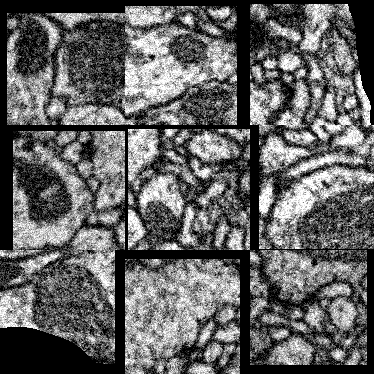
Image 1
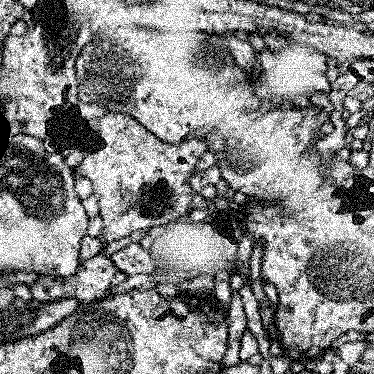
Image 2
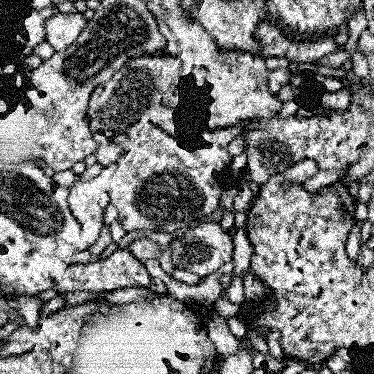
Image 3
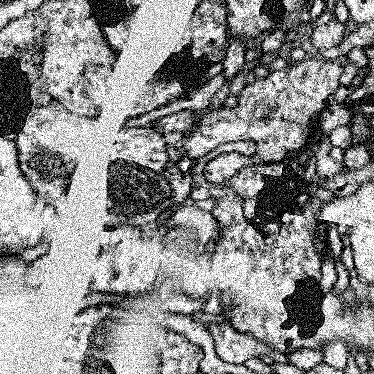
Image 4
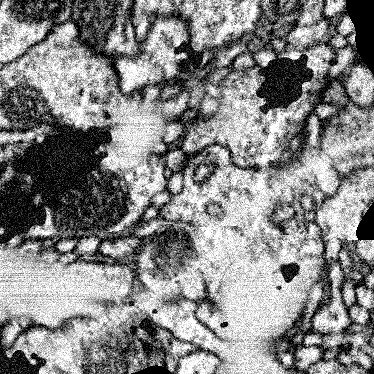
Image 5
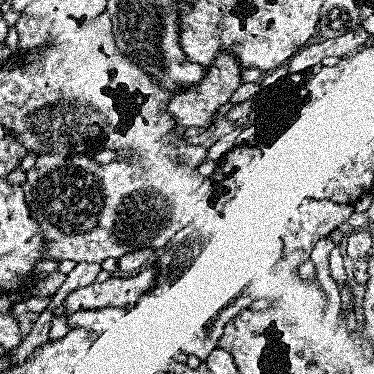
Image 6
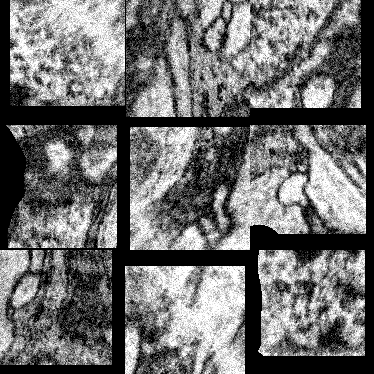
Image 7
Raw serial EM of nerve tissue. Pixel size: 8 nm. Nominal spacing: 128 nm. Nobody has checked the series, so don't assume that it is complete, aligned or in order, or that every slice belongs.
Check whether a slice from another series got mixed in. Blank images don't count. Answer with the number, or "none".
7

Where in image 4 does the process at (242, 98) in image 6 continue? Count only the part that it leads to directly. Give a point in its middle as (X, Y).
(178, 122)

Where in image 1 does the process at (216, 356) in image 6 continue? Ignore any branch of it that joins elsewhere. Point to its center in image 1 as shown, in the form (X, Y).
(227, 333)

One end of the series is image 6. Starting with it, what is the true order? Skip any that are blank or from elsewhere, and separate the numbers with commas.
6, 5, 4, 3, 2, 1

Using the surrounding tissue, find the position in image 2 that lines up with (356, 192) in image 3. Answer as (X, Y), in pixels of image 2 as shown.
(323, 172)

